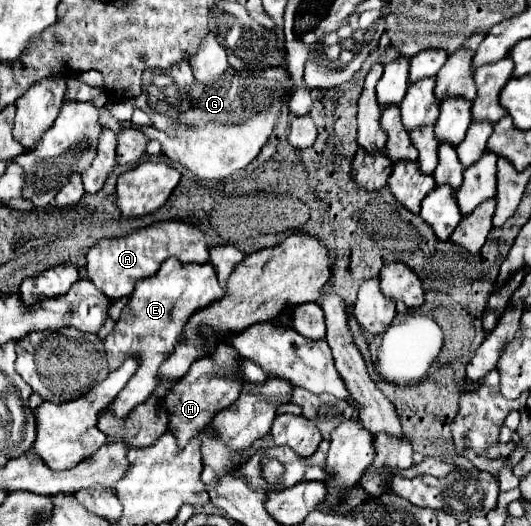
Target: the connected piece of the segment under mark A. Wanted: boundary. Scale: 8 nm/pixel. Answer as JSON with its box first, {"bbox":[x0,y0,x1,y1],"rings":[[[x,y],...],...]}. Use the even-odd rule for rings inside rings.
{"bbox":[86,220,208,298],"rings":[[[164,220],[154,222],[146,228],[132,230],[130,234],[120,238],[104,238],[88,250],[86,272],[88,278],[94,282],[94,286],[102,290],[108,298],[122,298],[132,294],[136,280],[150,278],[152,274],[156,274],[160,264],[170,256],[180,258],[180,262],[196,262],[196,264],[208,262],[208,246],[204,234],[188,222]]]}

